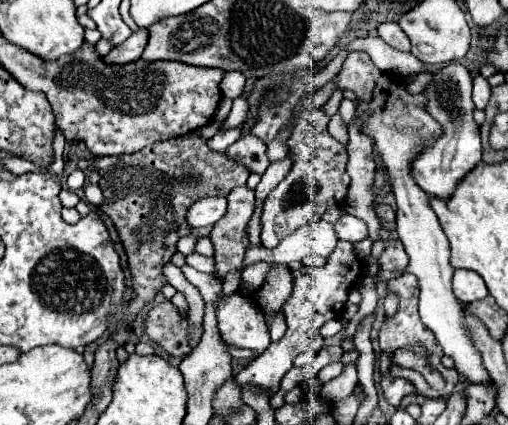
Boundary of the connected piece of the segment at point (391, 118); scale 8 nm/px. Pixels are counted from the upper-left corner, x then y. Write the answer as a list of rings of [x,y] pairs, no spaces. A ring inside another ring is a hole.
[[[350,52],[342,64],[342,70],[334,78],[338,90],[352,90],[356,94],[356,120],[362,124],[362,132],[374,140],[374,148],[380,156],[382,168],[388,172],[392,194],[396,198],[396,224],[398,238],[406,248],[410,264],[408,272],[416,274],[420,280],[420,318],[434,332],[438,344],[444,348],[444,354],[454,358],[454,366],[464,374],[472,384],[488,382],[490,376],[482,366],[482,360],[462,324],[462,310],[452,292],[452,274],[450,268],[450,248],[442,232],[442,226],[430,208],[428,196],[420,190],[416,180],[410,176],[410,164],[414,156],[442,132],[442,126],[426,112],[426,96],[410,94],[406,82],[400,78],[384,76],[382,70],[374,66],[366,52]]]

